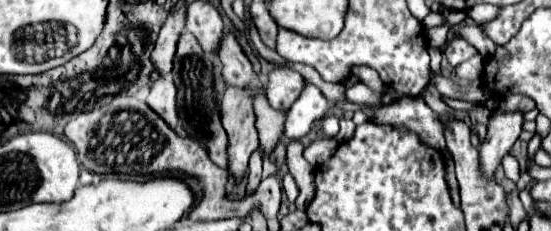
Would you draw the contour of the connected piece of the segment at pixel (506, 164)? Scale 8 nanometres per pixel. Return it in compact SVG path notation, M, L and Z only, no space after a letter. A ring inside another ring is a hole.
M511 154L505 156L505 160L503 160L503 170L505 170L505 176L507 176L509 180L513 180L513 182L519 180L519 164L517 164L517 160L515 160Z

